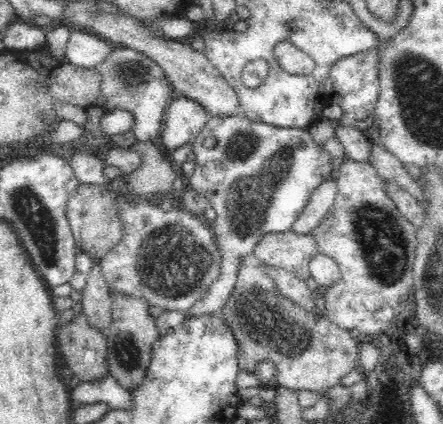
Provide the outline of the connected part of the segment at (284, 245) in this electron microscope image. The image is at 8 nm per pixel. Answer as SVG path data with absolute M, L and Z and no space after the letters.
M292 230L262 236L252 253L266 268L284 269L306 280L310 277L309 262L320 251L314 235L298 234Z

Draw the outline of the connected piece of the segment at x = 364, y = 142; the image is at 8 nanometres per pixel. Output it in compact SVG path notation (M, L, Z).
M339 121L332 123L335 137L344 147L344 155L357 162L369 161L371 142L367 134L354 126L344 126Z

